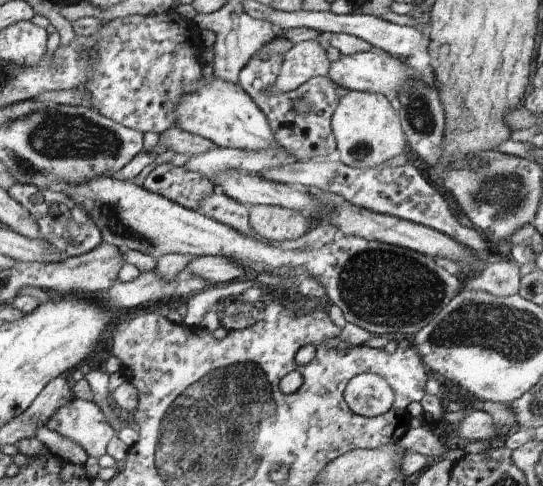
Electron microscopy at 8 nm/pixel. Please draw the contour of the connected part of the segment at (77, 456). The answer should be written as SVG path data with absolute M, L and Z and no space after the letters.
M48 427L37 428L34 437L40 443L45 444L53 454L67 460L67 462L84 464L86 460L87 452L84 447L56 430Z

